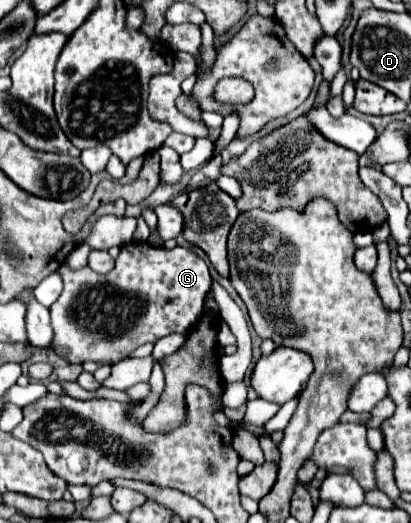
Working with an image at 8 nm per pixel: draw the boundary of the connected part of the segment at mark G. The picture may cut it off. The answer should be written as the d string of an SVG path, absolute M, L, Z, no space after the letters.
M127 243L121 247L115 269L107 275L99 275L89 267L71 271L65 265L61 265L59 273L63 277L65 289L61 297L51 305L51 323L55 331L51 349L55 349L69 363L119 363L121 359L127 359L137 347L153 339L161 339L171 333L187 333L197 323L197 317L203 313L203 297L205 291L209 291L211 287L207 263L195 251L179 245L167 251L163 247L151 247L147 243Z

